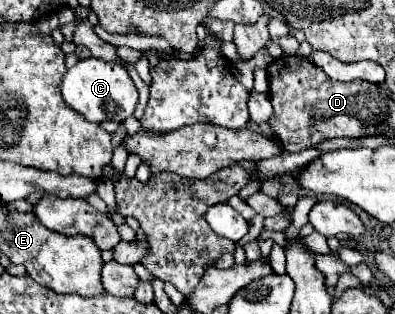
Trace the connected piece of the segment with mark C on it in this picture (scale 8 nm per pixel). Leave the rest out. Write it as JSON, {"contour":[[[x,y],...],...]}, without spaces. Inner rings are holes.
{"contour":[[[86,58],[78,60],[78,64],[66,72],[62,80],[62,98],[70,108],[80,112],[90,122],[124,122],[128,116],[132,116],[138,104],[138,90],[122,64]]]}

